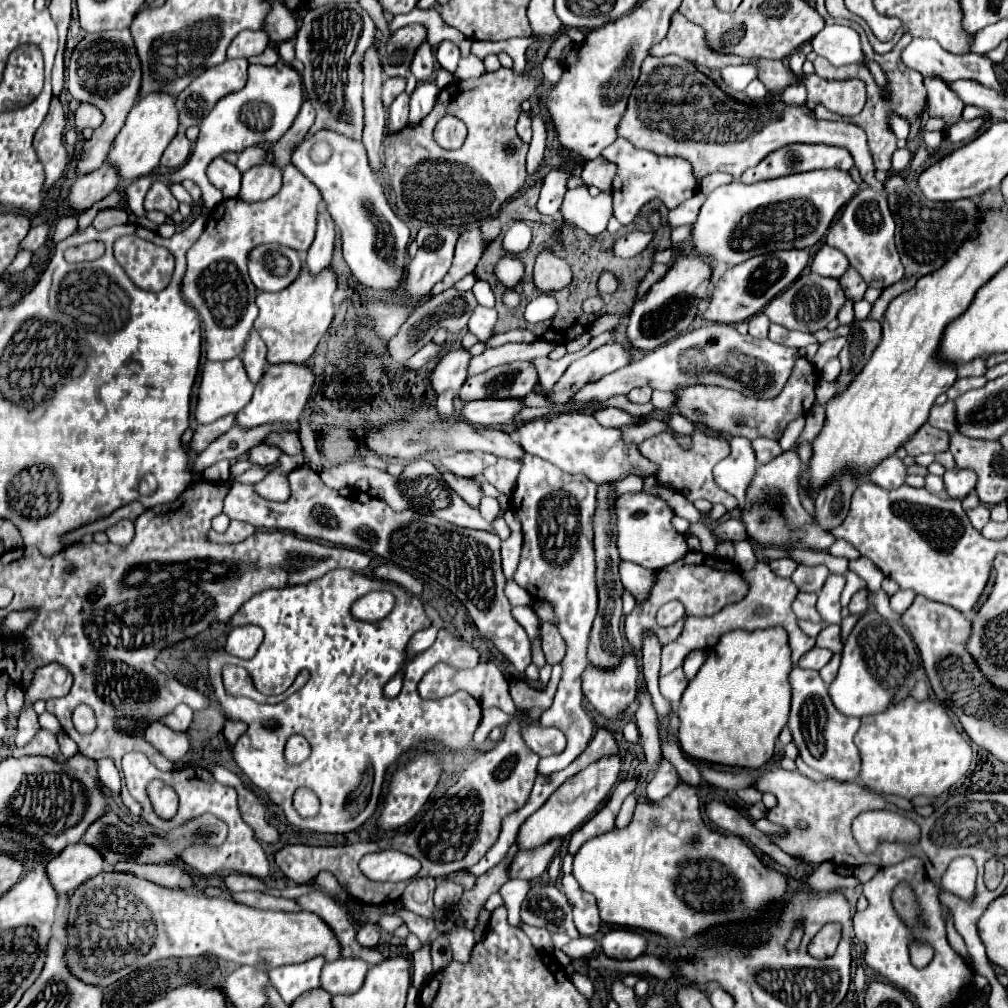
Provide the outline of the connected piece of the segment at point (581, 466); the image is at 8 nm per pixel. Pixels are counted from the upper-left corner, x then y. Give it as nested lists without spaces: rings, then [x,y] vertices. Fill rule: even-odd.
[[[571,412],[559,414],[555,418],[537,418],[531,422],[523,422],[515,428],[515,436],[519,438],[519,446],[523,448],[523,452],[539,456],[561,468],[563,472],[585,474],[597,484],[615,482],[627,474],[637,474],[633,472],[633,466],[637,466],[643,476],[651,476],[657,472],[655,464],[647,462],[637,452],[637,446],[623,444],[621,432],[617,428],[599,426],[587,412]]]

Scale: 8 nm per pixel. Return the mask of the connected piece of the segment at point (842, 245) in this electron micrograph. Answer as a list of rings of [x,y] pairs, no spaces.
[[[873,188],[859,190],[843,208],[841,218],[833,222],[827,232],[827,244],[841,250],[849,258],[851,268],[855,268],[863,276],[867,286],[875,288],[887,288],[903,278],[903,264],[899,260],[893,238],[895,222],[887,206],[887,198],[883,192],[877,192]]]

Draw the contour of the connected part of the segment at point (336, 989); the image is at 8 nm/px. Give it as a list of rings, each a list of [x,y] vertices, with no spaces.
[[[339,958],[335,962],[327,962],[321,974],[321,988],[327,988],[329,994],[355,994],[363,986],[367,970],[369,964],[361,958]]]

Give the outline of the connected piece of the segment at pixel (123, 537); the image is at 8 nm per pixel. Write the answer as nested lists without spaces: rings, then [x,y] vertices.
[[[121,520],[115,526],[111,526],[109,530],[105,530],[105,534],[109,536],[109,540],[117,546],[129,546],[131,538],[135,536],[135,528],[131,520]]]

